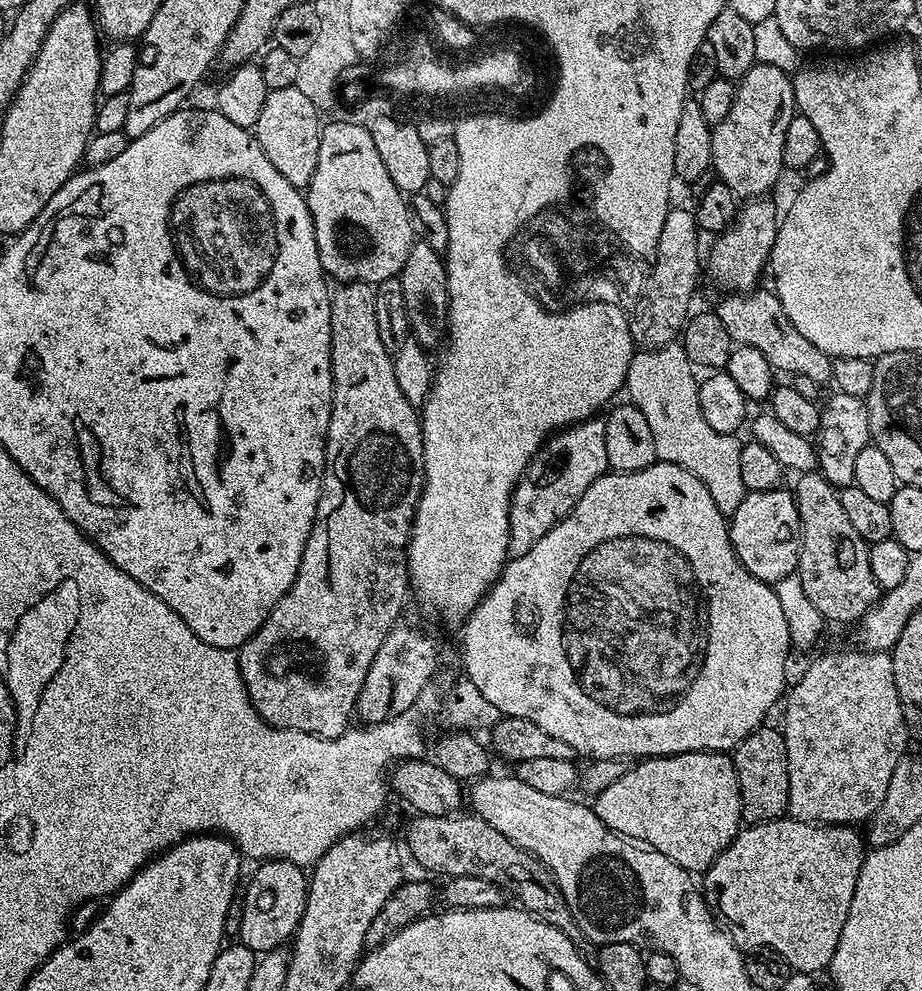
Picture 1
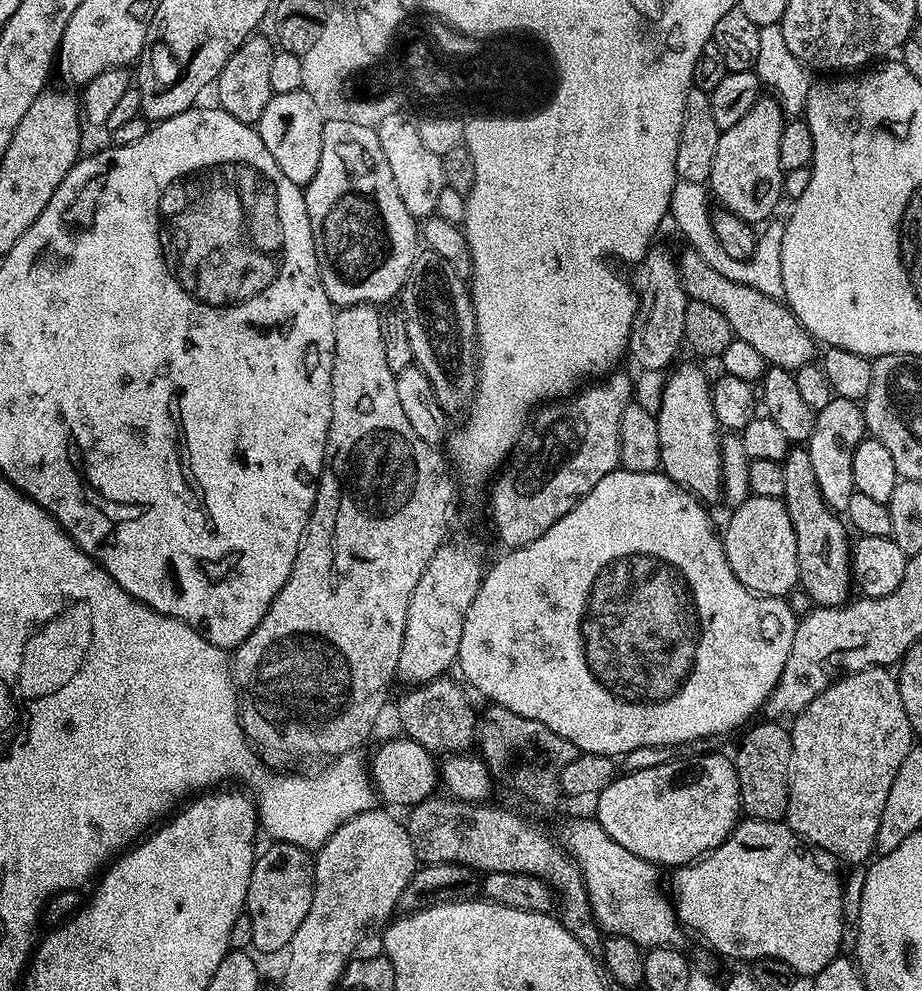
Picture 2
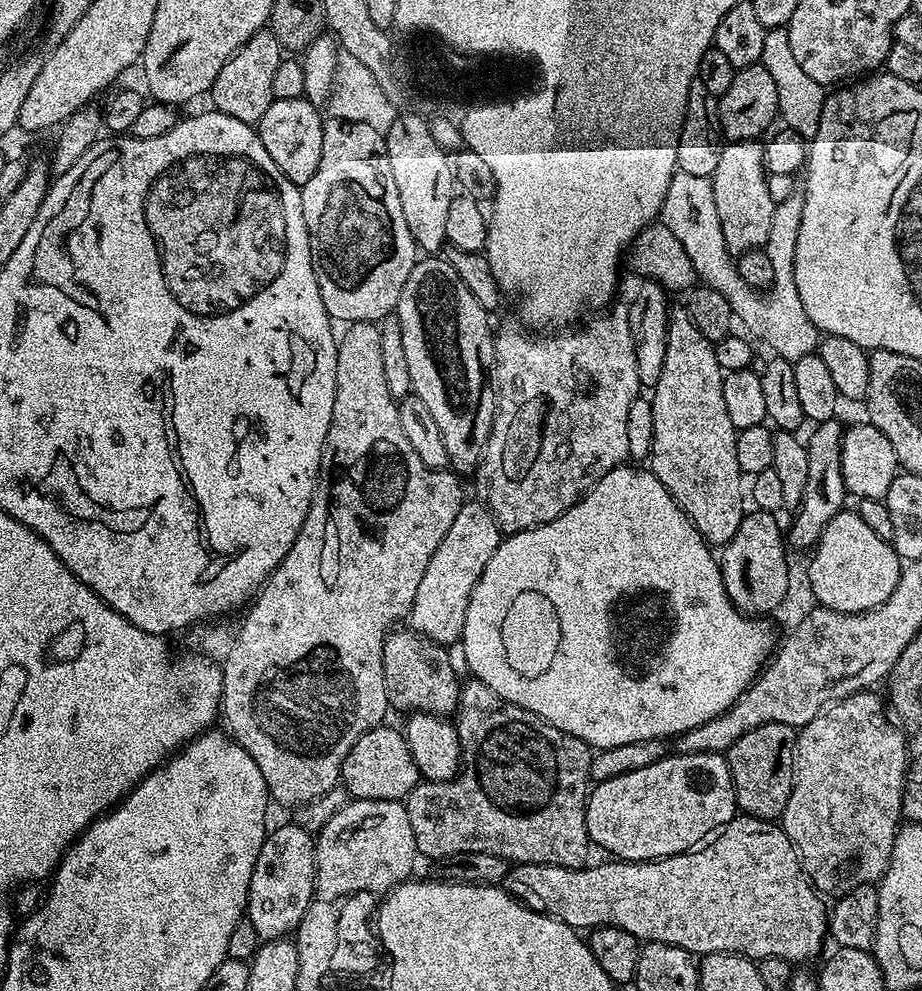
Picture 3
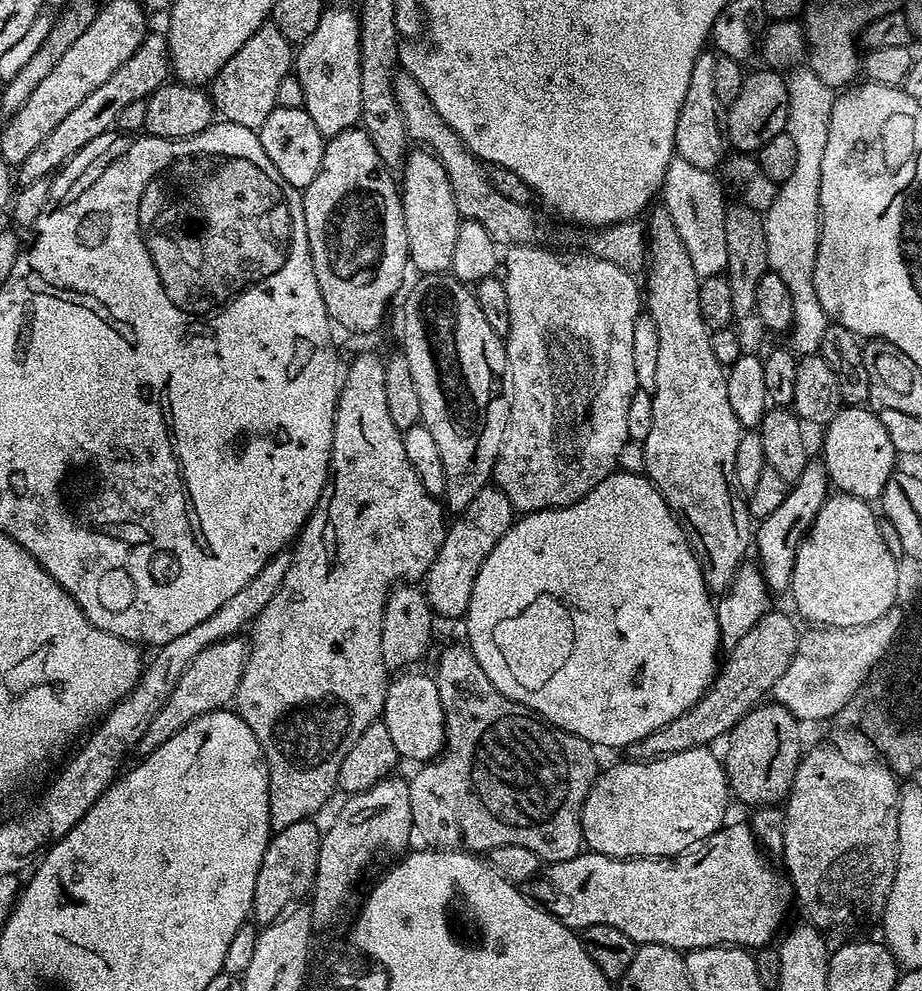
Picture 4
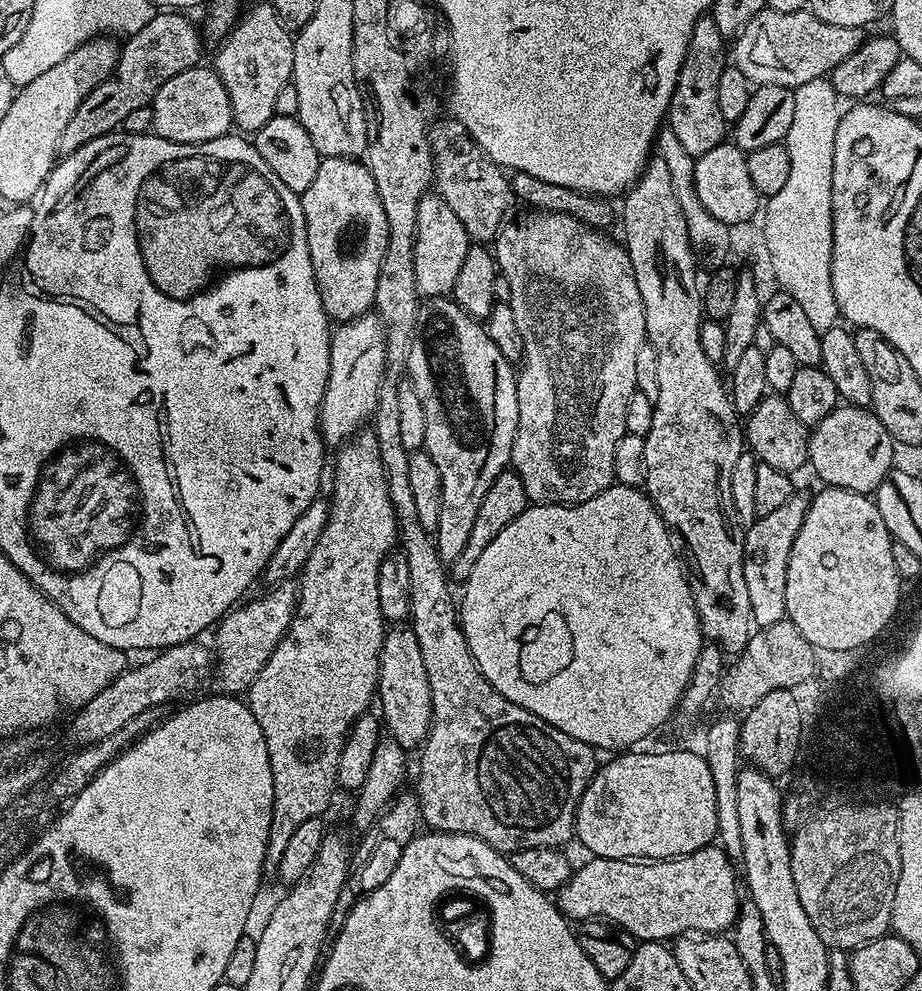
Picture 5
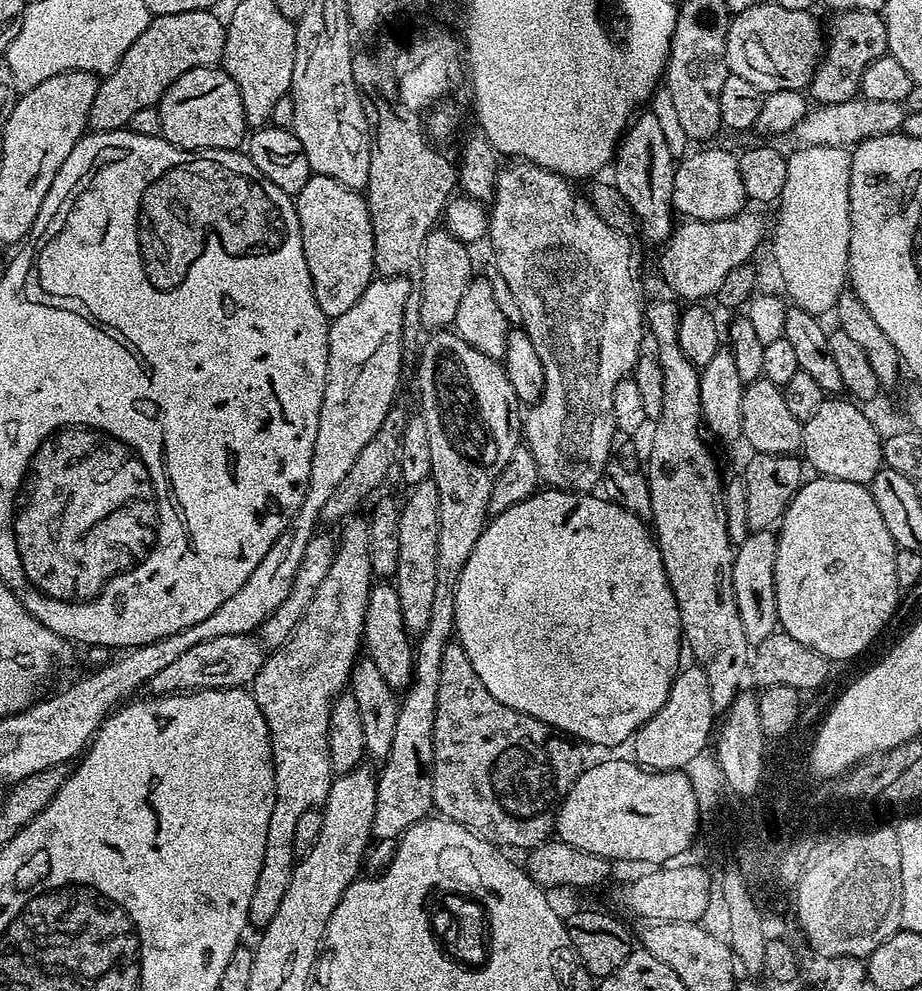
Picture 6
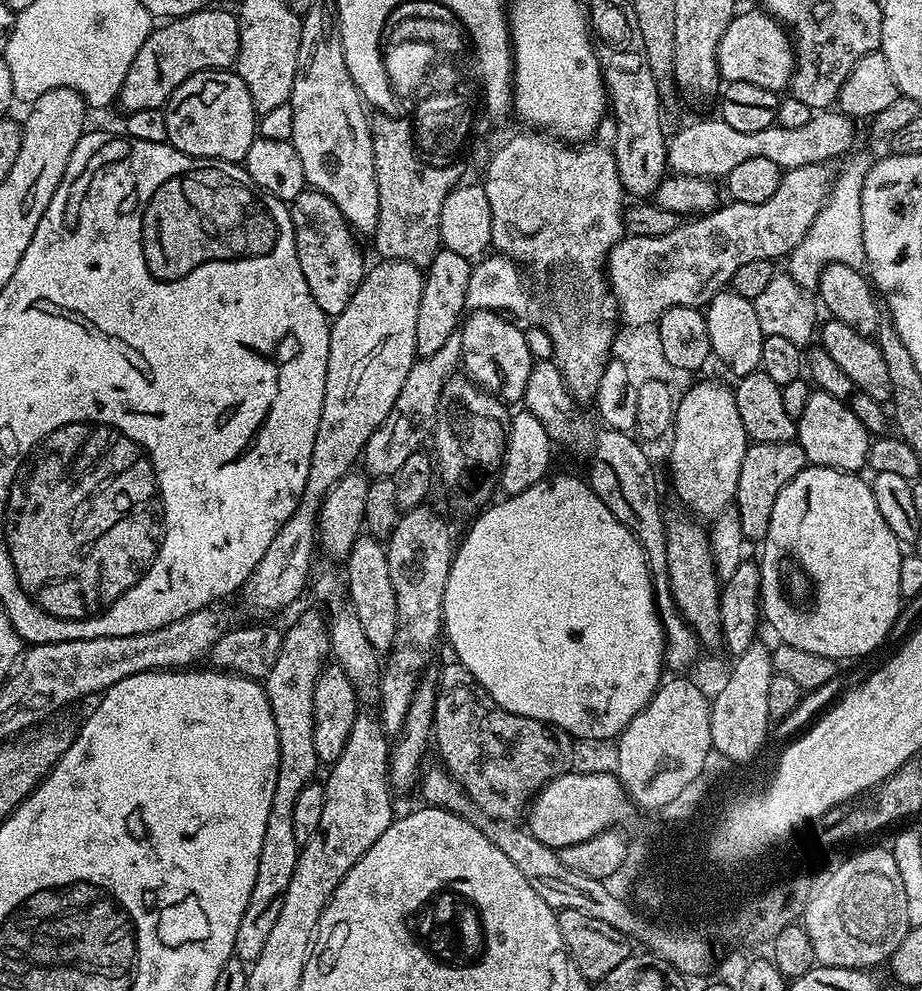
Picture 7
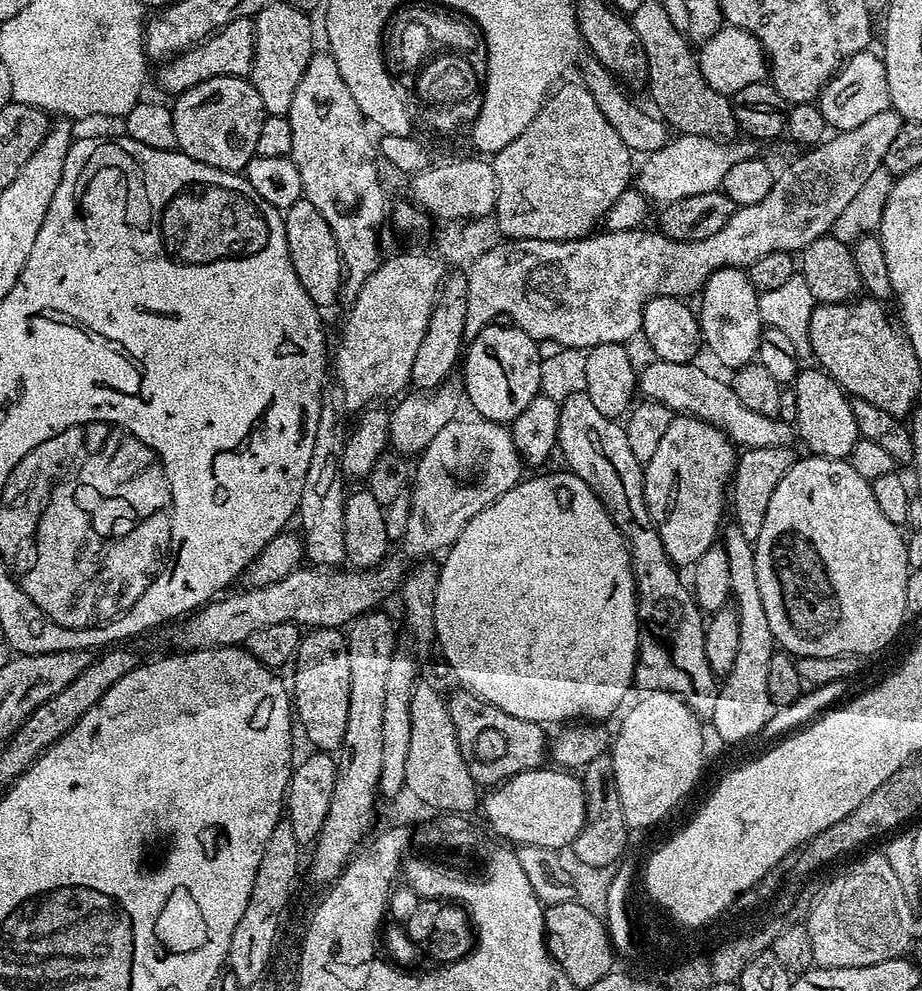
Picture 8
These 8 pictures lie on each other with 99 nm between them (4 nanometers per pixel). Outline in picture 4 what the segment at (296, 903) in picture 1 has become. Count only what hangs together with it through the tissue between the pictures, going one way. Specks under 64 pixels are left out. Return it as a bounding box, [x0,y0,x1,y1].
[252,819,322,925]

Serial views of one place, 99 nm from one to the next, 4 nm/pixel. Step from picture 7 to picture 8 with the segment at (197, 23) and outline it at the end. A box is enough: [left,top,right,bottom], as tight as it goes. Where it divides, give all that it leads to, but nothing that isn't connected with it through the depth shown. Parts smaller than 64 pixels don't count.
[154,16,255,94]

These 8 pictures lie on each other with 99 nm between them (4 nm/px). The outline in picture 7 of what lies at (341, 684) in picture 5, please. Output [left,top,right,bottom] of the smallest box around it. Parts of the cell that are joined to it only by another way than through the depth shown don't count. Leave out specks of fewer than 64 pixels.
[234,612,330,962]

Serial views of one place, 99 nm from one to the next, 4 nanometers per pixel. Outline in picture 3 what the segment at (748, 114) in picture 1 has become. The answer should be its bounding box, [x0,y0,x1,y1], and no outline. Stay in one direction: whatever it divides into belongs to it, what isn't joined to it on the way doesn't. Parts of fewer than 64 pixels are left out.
[710,140,777,258]

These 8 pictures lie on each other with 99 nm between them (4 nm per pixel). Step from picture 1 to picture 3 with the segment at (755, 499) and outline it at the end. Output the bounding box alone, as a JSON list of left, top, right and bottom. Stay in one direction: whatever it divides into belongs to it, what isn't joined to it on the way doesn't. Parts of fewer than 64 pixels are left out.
[720,510,790,616]

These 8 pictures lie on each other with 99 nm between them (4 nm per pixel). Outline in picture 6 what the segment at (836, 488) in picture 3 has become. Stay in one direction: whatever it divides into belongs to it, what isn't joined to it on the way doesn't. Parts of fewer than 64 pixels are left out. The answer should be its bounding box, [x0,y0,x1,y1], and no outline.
[734,532,778,645]

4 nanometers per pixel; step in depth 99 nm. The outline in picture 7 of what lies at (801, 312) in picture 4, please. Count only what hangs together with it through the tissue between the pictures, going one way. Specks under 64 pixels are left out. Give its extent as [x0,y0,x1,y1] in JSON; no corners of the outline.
[787,156,870,290]

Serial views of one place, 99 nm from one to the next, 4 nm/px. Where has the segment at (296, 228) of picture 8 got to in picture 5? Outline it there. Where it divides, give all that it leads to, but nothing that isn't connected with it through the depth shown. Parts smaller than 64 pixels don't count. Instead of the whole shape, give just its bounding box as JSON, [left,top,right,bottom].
[300,157,388,322]

